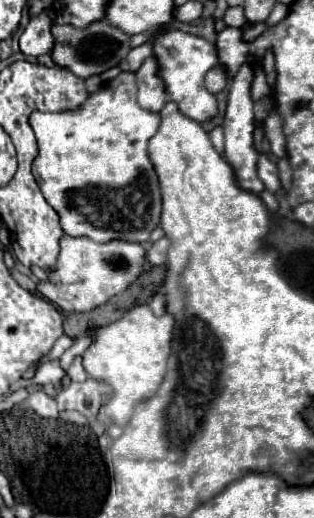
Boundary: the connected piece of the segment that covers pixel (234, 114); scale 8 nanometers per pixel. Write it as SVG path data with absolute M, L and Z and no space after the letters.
M243 64L239 74L233 78L231 92L229 92L229 102L227 102L227 112L225 112L225 160L233 166L237 182L243 190L259 194L265 186L257 176L257 152L253 150L253 128L255 128L255 116L253 116L253 100L251 100L251 80L253 72L249 64Z

